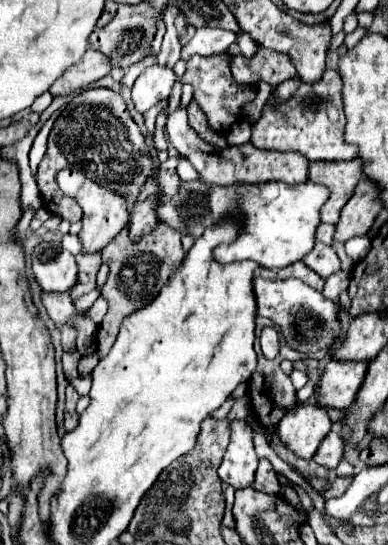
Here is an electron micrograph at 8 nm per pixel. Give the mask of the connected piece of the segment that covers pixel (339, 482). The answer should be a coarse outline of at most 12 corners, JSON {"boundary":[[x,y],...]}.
{"boundary":[[336,477],[326,499],[344,495],[352,477]]}

